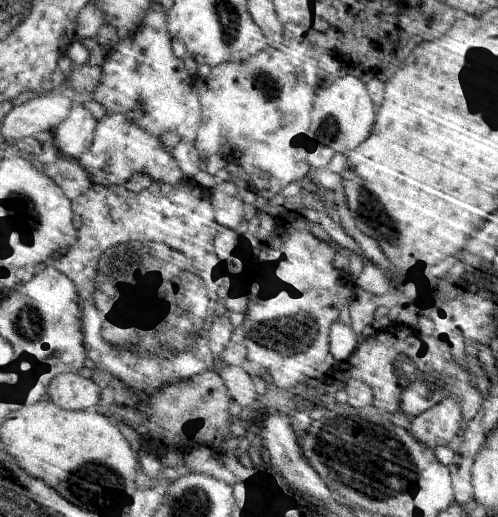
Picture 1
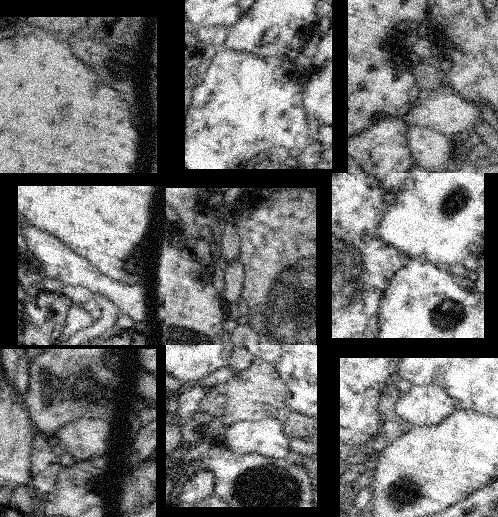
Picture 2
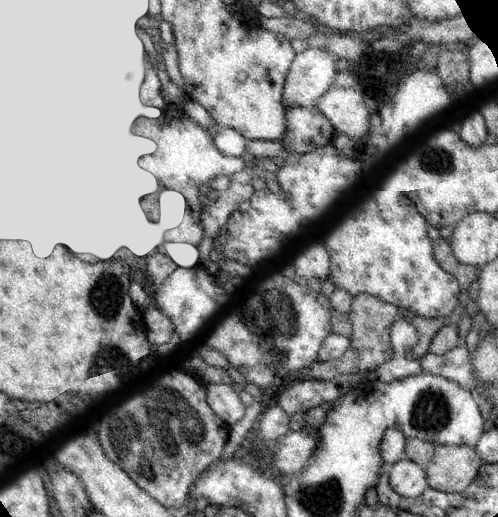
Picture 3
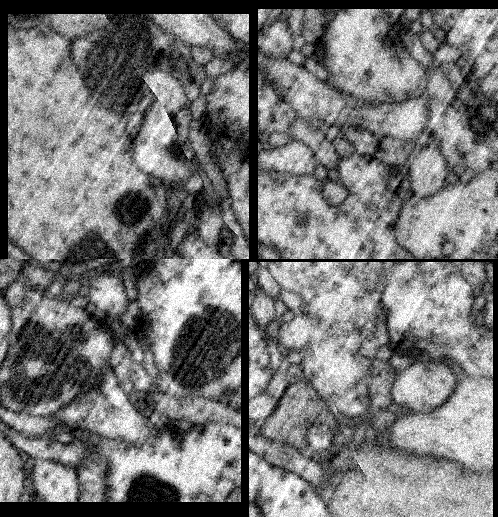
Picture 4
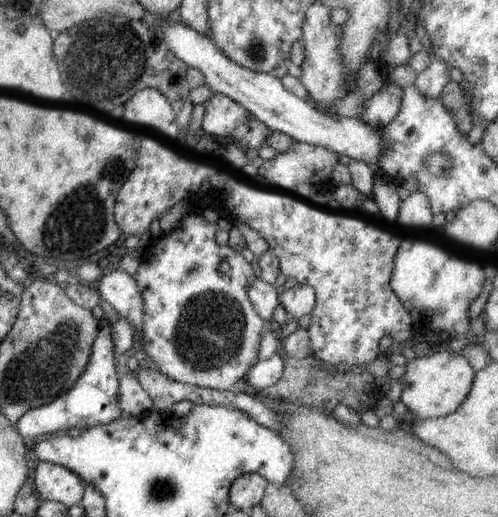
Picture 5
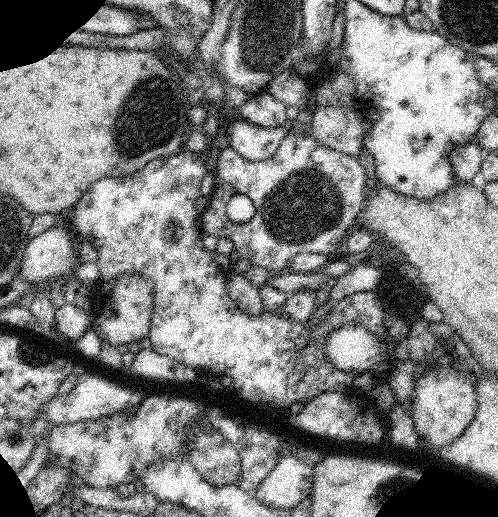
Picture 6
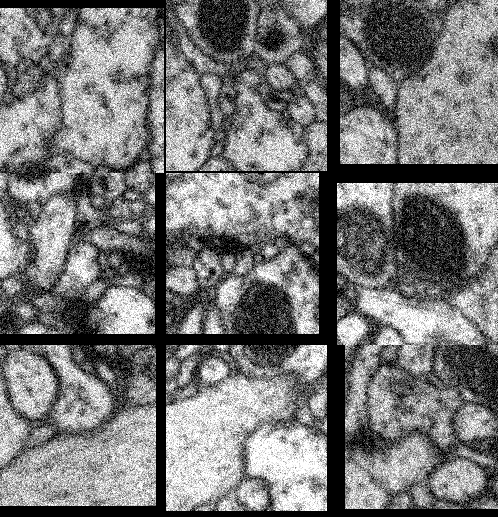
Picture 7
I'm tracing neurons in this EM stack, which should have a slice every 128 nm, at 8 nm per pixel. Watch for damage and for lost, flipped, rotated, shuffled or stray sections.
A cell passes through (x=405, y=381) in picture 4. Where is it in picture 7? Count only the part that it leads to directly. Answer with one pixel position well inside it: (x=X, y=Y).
(x=33, y=386)

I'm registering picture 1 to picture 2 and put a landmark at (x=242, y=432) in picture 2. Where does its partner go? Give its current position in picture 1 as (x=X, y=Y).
(x=216, y=445)

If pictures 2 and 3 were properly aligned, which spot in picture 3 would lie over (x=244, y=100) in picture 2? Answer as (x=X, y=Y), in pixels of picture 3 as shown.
(x=156, y=158)

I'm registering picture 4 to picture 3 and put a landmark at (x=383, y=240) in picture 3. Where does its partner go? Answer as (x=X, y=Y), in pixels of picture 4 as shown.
(x=343, y=339)

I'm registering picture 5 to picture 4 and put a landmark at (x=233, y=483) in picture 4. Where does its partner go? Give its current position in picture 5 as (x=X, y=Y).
(x=238, y=474)

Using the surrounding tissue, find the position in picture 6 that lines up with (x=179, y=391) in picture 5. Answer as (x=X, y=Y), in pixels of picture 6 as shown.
(x=349, y=144)

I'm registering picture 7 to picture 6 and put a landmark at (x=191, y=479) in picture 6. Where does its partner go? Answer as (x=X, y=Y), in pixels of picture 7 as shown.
(x=53, y=113)

